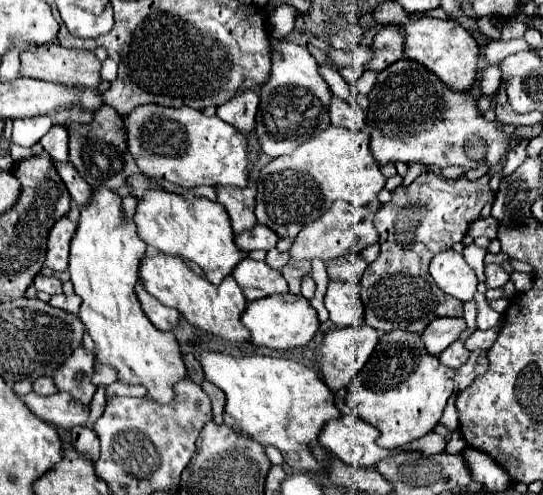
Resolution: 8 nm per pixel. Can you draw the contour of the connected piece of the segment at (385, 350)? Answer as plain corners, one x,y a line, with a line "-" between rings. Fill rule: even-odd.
381,333
375,351
365,367
349,383
345,403
355,415
381,431
379,445
395,449
421,439
439,423
447,399
453,393
455,369
443,365
439,357
427,353
419,333

